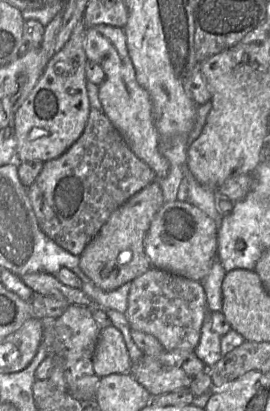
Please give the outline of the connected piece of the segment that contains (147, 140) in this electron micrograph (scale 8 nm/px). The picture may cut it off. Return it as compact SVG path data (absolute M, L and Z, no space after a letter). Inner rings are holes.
M110 25L87 28L85 53L87 59L99 64L105 73L105 79L98 90L103 113L132 152L153 170L155 181L165 178L169 173L170 164L159 150L159 134L153 120L152 101L148 92L137 81L123 28Z

